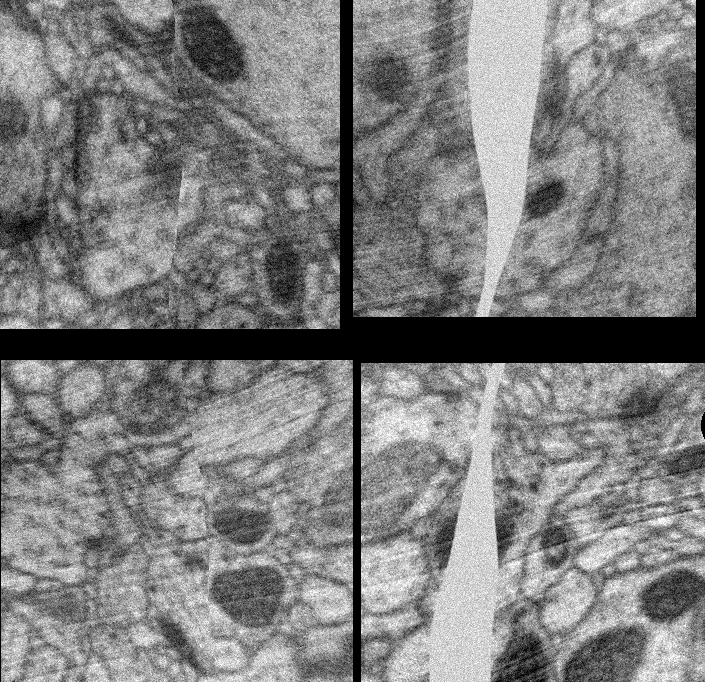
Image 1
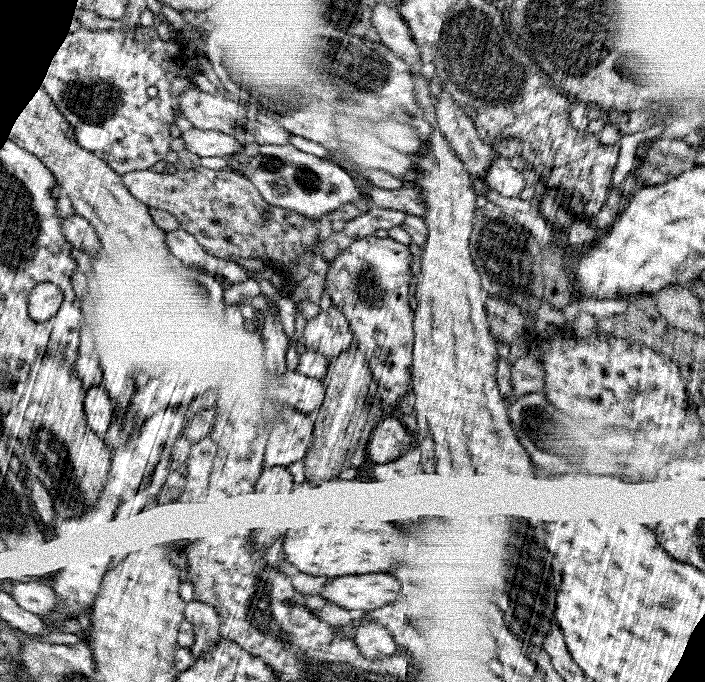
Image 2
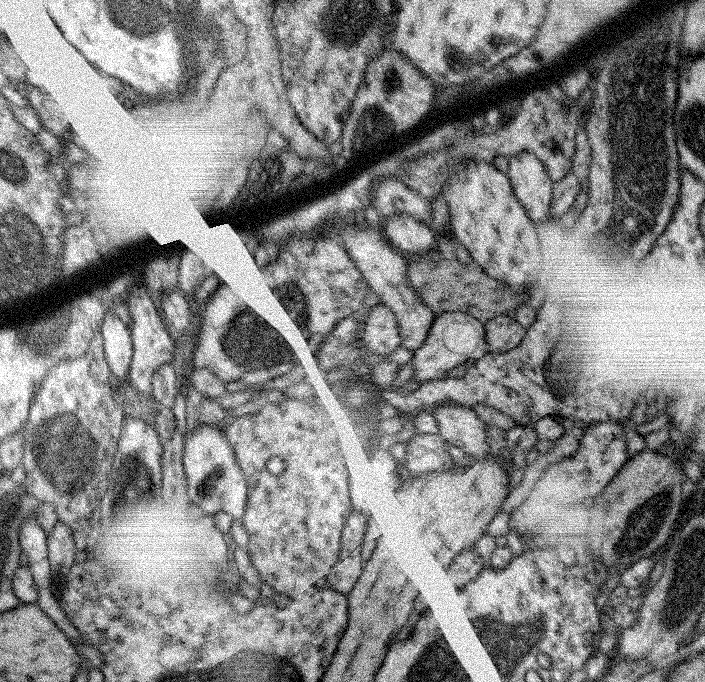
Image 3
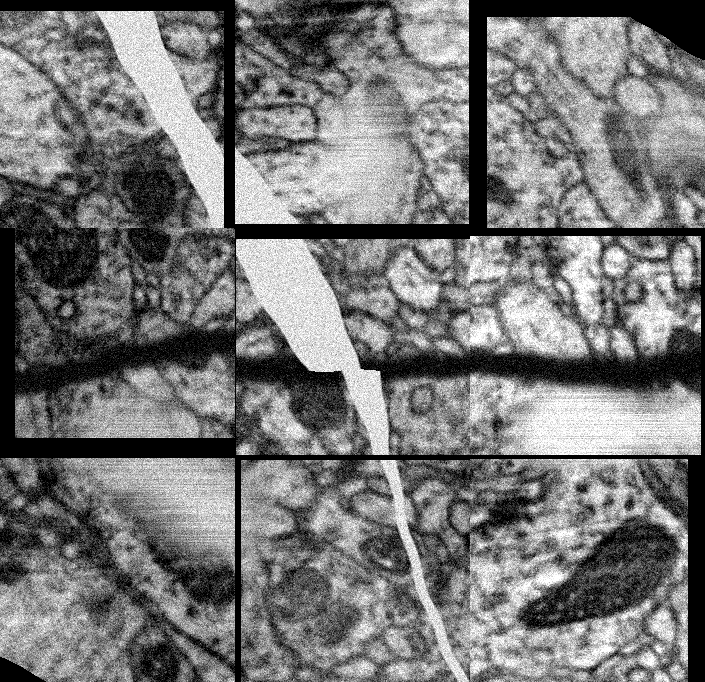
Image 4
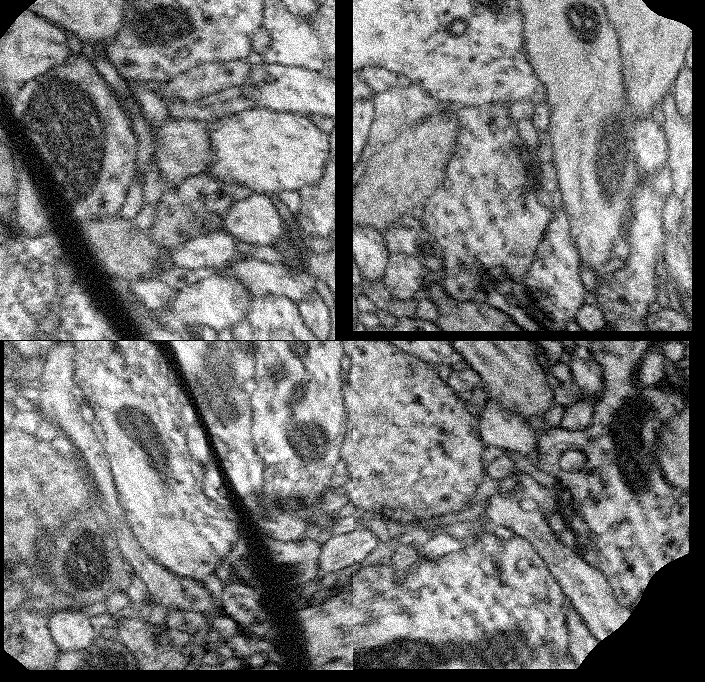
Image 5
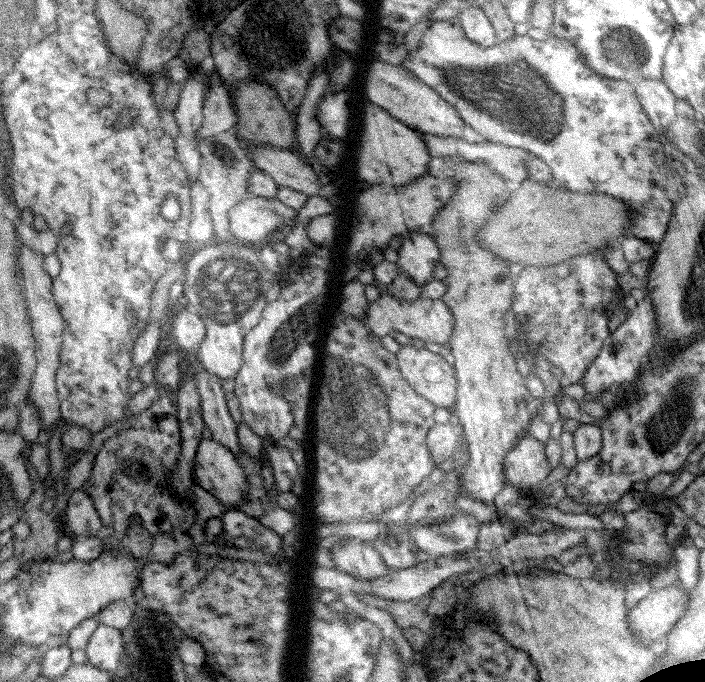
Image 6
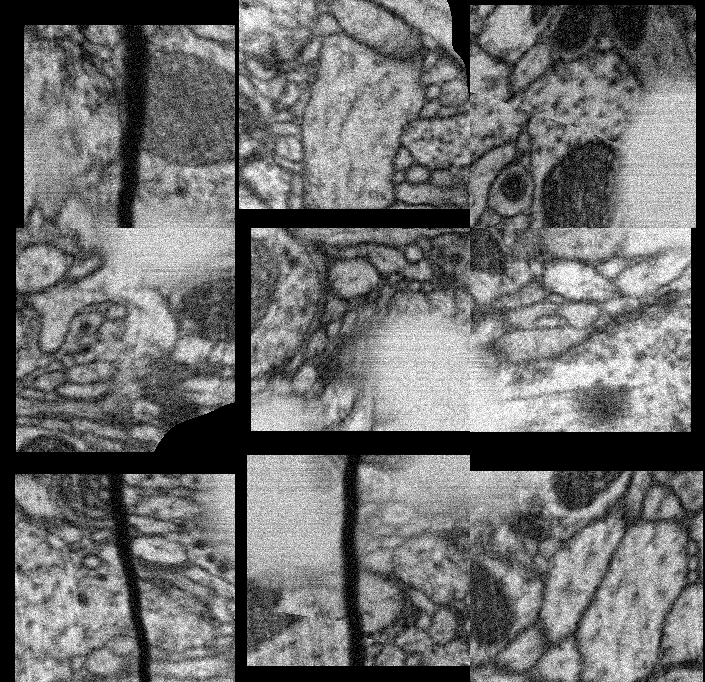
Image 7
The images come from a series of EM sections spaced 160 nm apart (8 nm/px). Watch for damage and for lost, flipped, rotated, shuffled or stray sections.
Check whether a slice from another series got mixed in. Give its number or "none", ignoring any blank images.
1

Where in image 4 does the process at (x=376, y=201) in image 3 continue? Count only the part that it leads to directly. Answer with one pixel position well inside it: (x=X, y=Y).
(x=221, y=300)

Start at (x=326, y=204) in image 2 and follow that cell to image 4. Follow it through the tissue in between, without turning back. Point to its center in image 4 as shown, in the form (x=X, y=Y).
(x=432, y=499)

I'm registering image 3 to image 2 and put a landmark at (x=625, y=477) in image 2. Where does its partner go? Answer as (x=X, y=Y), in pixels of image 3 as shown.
(x=377, y=28)

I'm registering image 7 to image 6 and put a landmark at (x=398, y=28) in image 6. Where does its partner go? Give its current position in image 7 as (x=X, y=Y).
(x=526, y=532)

